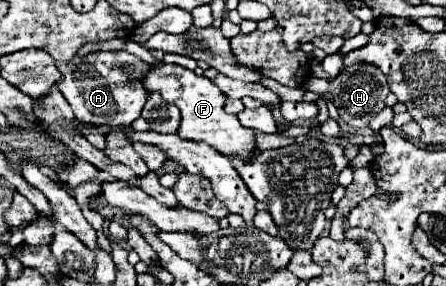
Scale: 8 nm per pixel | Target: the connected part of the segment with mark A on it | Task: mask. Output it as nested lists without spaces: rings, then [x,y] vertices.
[[[92,52],[88,56],[74,56],[70,62],[58,62],[62,80],[58,90],[68,100],[74,116],[86,124],[128,126],[138,116],[146,102],[146,90],[136,78],[148,72],[148,64],[128,52]]]

